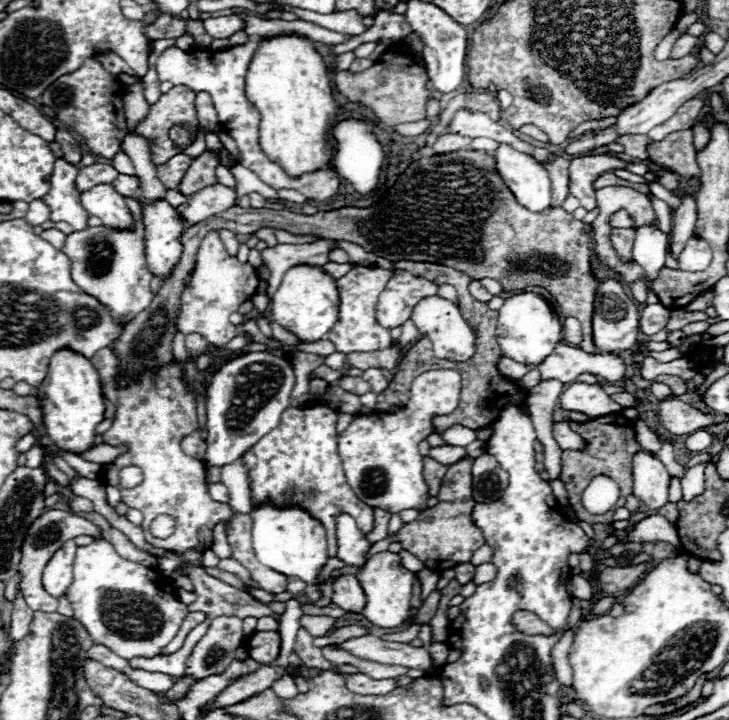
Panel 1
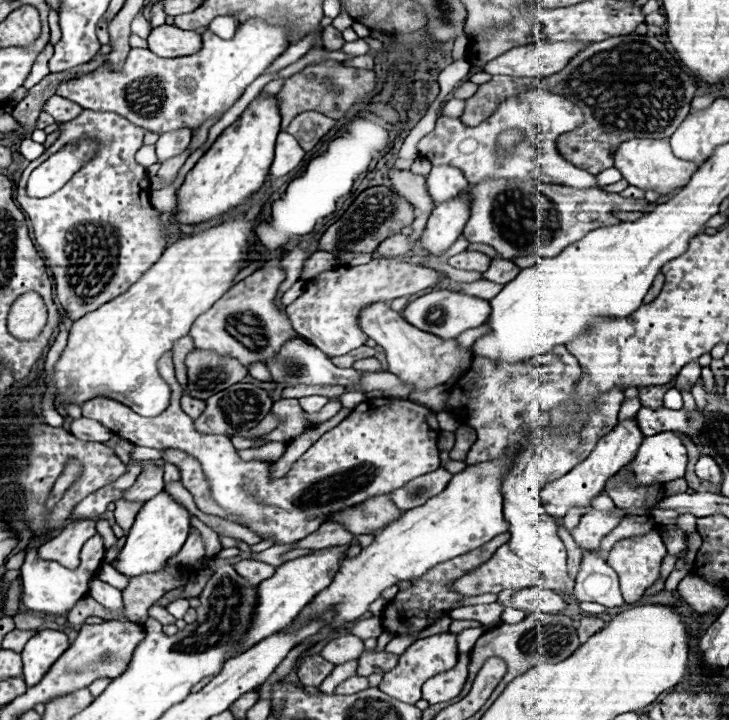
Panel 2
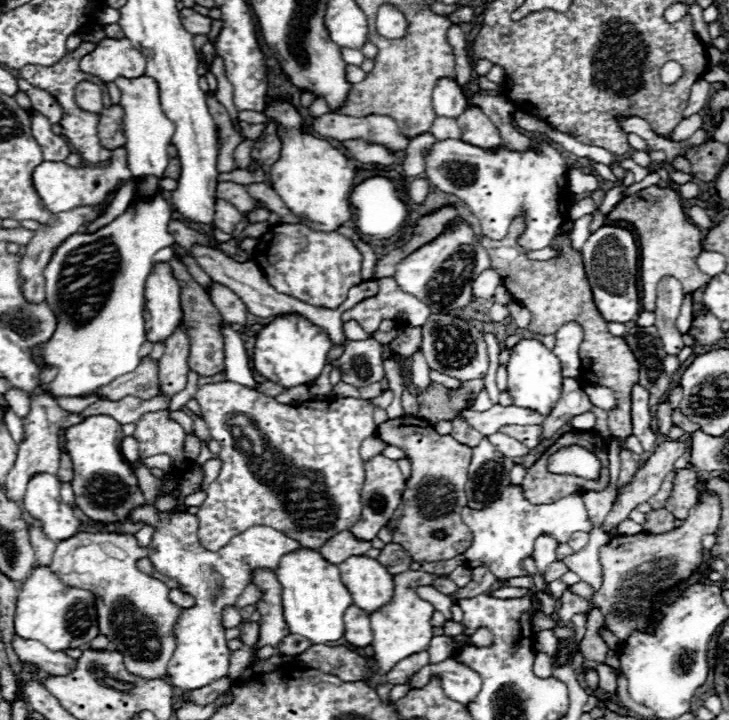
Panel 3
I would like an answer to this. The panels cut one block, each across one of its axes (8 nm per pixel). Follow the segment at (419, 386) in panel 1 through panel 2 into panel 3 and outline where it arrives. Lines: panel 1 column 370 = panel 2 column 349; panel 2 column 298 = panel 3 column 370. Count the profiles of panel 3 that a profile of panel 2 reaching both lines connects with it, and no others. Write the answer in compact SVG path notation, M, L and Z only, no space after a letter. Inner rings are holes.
M382 454L366 460L364 472L366 472L366 480L364 480L364 486L362 486L362 492L360 492L362 494L362 518L360 518L358 524L354 524L350 528L350 532L360 540L372 540L372 538L378 536L378 530L388 524L388 520L396 512L396 508L400 506L402 492L406 488L406 480L404 480L404 476L398 468L398 462L390 460Z

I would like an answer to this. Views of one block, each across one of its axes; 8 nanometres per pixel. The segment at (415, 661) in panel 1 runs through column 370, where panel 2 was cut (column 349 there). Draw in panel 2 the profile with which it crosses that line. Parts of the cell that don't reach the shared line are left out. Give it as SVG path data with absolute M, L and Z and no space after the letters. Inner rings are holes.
M342 636L342 638L336 638L336 640L330 640L324 650L322 650L322 656L332 662L332 664L344 664L344 662L350 662L350 660L358 660L360 654L364 652L364 644L358 636Z

